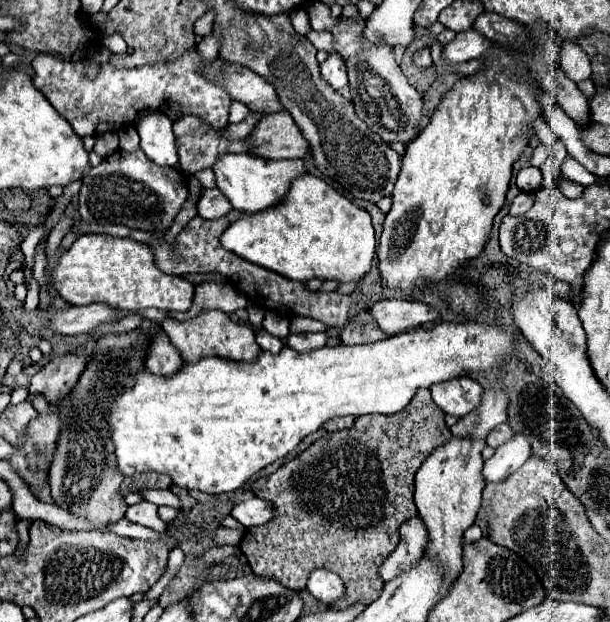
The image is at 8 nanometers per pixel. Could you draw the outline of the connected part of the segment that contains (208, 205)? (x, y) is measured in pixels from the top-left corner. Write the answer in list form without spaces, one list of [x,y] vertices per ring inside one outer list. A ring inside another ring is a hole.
[[[216,187],[202,189],[196,207],[198,207],[198,215],[204,219],[220,219],[232,211],[230,201],[226,197],[222,197],[220,189],[216,189]]]

